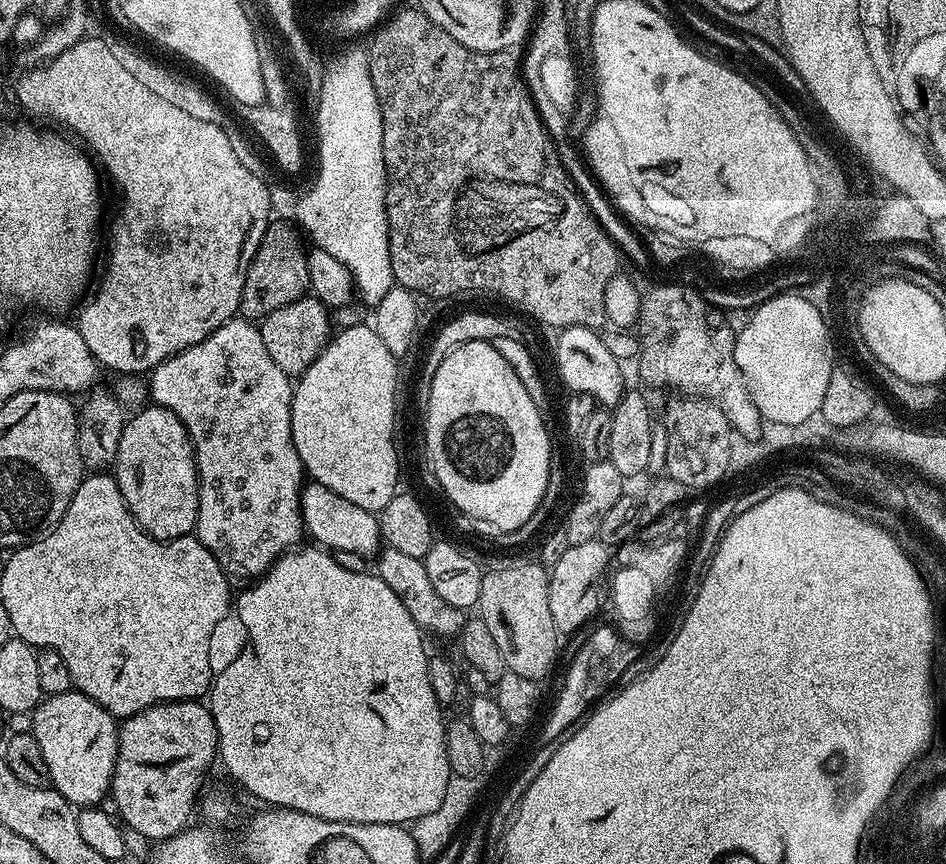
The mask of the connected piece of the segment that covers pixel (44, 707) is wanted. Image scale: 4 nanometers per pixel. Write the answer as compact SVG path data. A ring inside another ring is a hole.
M71 691L44 696L31 713L30 731L46 758L50 784L74 806L90 808L103 805L112 786L120 730L117 717L111 716L85 692Z

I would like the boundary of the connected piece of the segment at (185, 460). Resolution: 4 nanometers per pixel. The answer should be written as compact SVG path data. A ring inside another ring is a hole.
M144 406L137 412L140 412L137 416L127 417L122 430L122 442L118 442L114 465L118 490L122 490L122 498L126 498L130 514L145 534L156 540L177 540L195 529L198 518L200 475L196 473L196 451L192 449L192 439L188 437L184 423L170 410L159 406Z

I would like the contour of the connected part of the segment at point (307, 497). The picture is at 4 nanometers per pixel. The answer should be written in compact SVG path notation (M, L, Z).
M315 482L305 483L300 493L300 513L304 518L304 530L309 537L313 536L317 545L328 550L339 550L372 558L382 547L380 539L380 521L377 513L362 510L354 502L346 502L334 490Z

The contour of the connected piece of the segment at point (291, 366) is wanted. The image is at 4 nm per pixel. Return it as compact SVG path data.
M303 296L272 311L259 323L270 358L289 378L298 378L315 361L332 337L331 313L319 299Z

